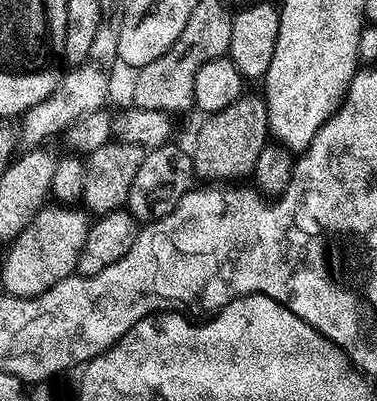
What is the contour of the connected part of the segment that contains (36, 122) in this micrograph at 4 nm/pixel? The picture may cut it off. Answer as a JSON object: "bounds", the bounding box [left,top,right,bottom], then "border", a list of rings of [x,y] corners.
{"bounds":[19,54,113,148],"border":[[[89,54],[87,60],[82,62],[80,66],[74,66],[66,69],[66,74],[62,73],[57,79],[57,87],[51,92],[51,96],[47,96],[39,104],[35,104],[30,110],[20,115],[21,130],[19,126],[19,142],[25,148],[37,148],[42,145],[44,138],[53,138],[64,135],[65,129],[71,124],[75,124],[75,120],[79,120],[79,116],[90,114],[96,110],[102,109],[106,105],[108,90],[107,82],[110,79],[111,66],[113,62],[109,58],[101,58],[101,54]]]}

